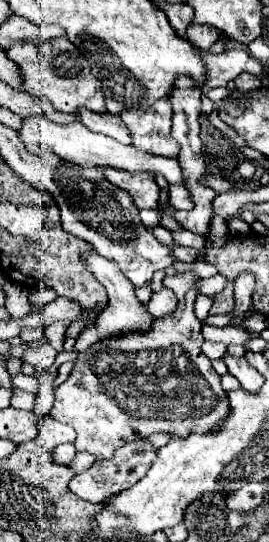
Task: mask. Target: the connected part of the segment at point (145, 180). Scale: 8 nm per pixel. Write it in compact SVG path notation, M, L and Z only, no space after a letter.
M104 168L104 176L114 186L126 190L138 208L158 208L160 188L154 182L154 176L148 176L148 172L136 172L136 176L132 176L132 172L116 172L116 168Z

